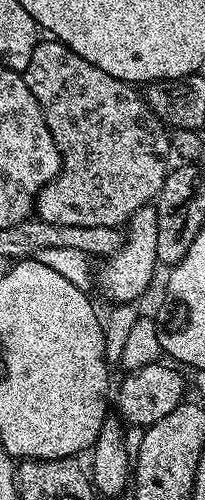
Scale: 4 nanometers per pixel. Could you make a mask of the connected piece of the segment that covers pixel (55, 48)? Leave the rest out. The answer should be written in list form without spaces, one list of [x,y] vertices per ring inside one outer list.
[[[56,38],[38,39],[23,75],[27,90],[35,94],[35,102],[39,102],[43,110],[47,130],[51,130],[51,138],[55,138],[55,146],[59,146],[61,155],[61,173],[50,184],[43,186],[37,195],[36,219],[55,222],[55,226],[120,229],[128,225],[139,209],[156,201],[167,175],[165,159],[171,156],[171,136],[134,85],[111,78],[111,74],[103,74],[99,66],[87,62],[87,58],[75,54]]]

